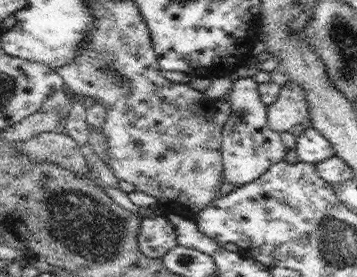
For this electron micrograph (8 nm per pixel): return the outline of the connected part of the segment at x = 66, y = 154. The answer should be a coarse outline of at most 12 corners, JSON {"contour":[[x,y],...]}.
{"contour":[[67,133],[16,144],[33,161],[50,160],[88,178],[81,147]]}

